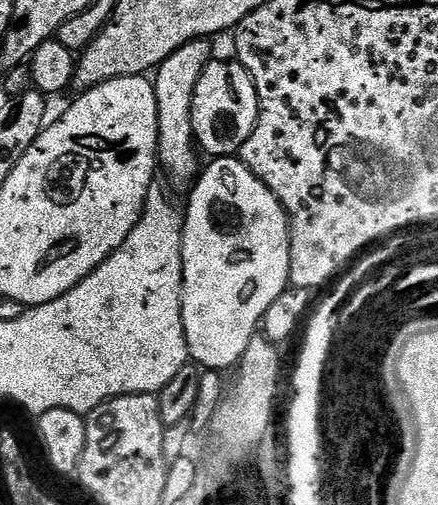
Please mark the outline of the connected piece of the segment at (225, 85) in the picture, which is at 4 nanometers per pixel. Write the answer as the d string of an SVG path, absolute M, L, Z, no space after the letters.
M213 58L198 78L191 104L191 127L197 147L210 158L235 157L254 132L259 111L257 88L246 68L235 60L226 62Z

